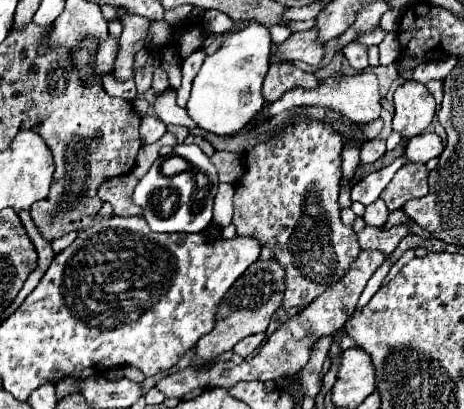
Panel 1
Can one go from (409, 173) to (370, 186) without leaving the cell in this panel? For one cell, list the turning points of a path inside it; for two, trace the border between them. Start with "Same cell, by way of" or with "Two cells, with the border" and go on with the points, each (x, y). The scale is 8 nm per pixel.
Two cells, with the border (379, 198), (384, 188), (387, 188), (390, 180), (396, 175), (396, 172), (406, 162)

